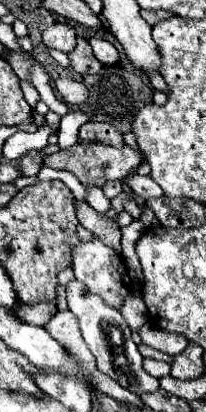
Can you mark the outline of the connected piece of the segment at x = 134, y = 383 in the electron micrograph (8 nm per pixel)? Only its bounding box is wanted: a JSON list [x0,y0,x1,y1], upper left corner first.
[66,279,160,395]

